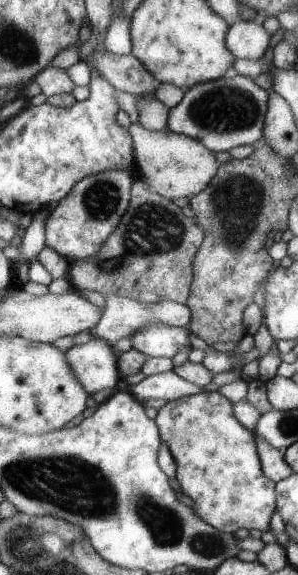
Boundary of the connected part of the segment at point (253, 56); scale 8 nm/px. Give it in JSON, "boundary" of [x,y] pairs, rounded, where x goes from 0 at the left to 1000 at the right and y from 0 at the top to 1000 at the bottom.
{"boundary":[[[846,35],[792,38],[762,57],[762,85],[792,103],[862,104],[906,89],[909,59]]]}

